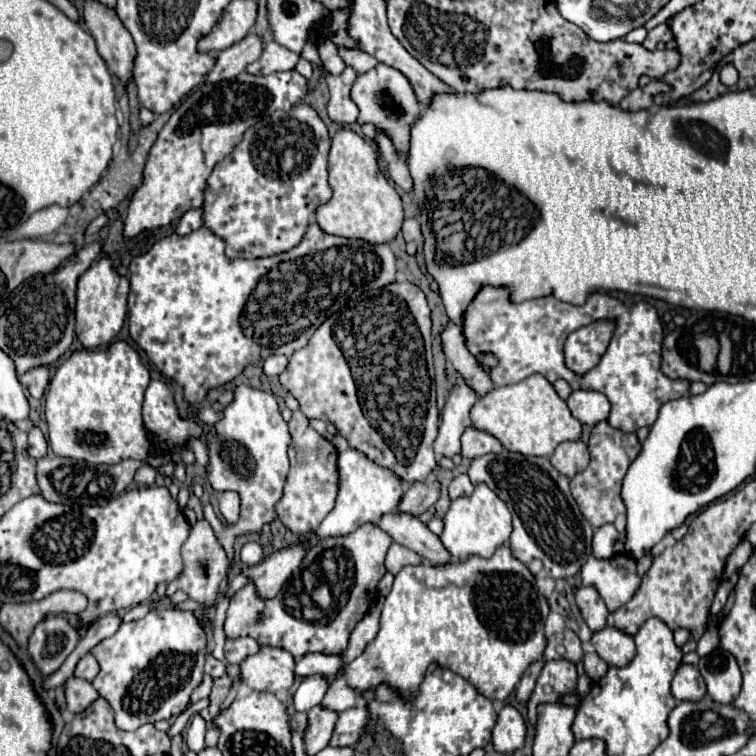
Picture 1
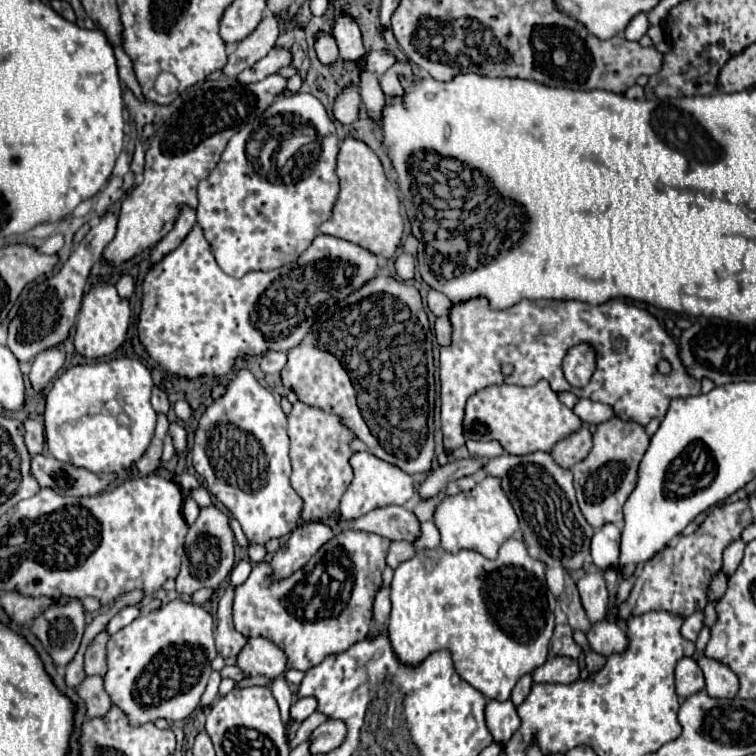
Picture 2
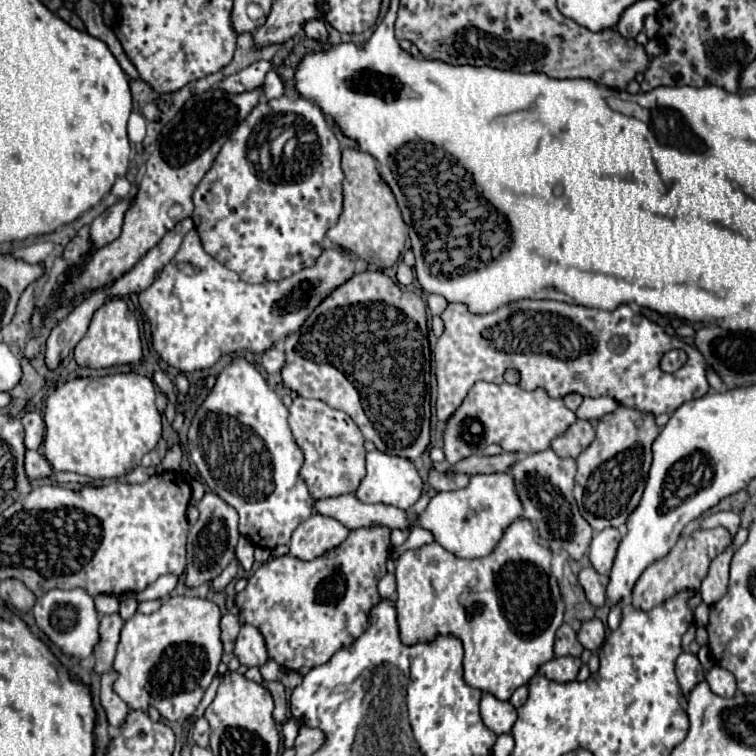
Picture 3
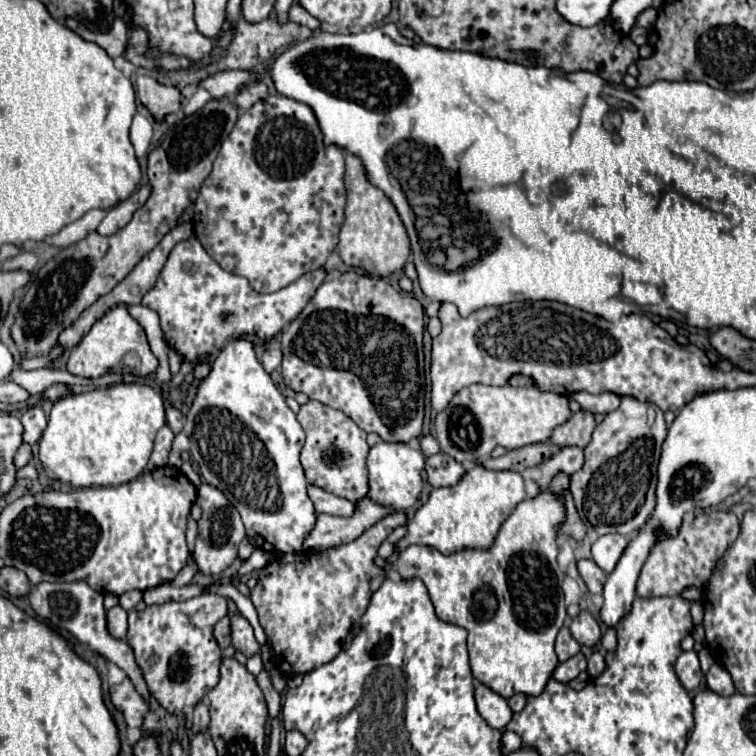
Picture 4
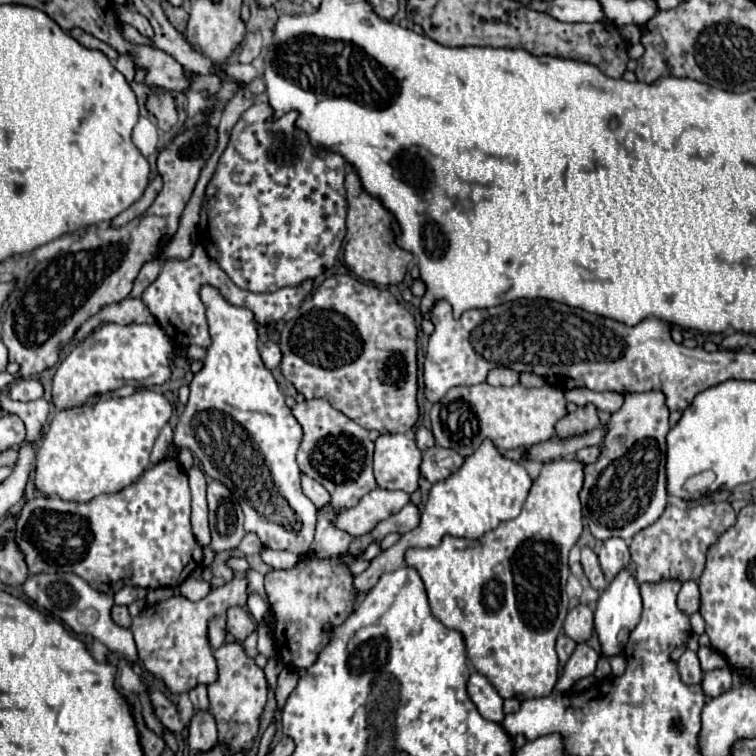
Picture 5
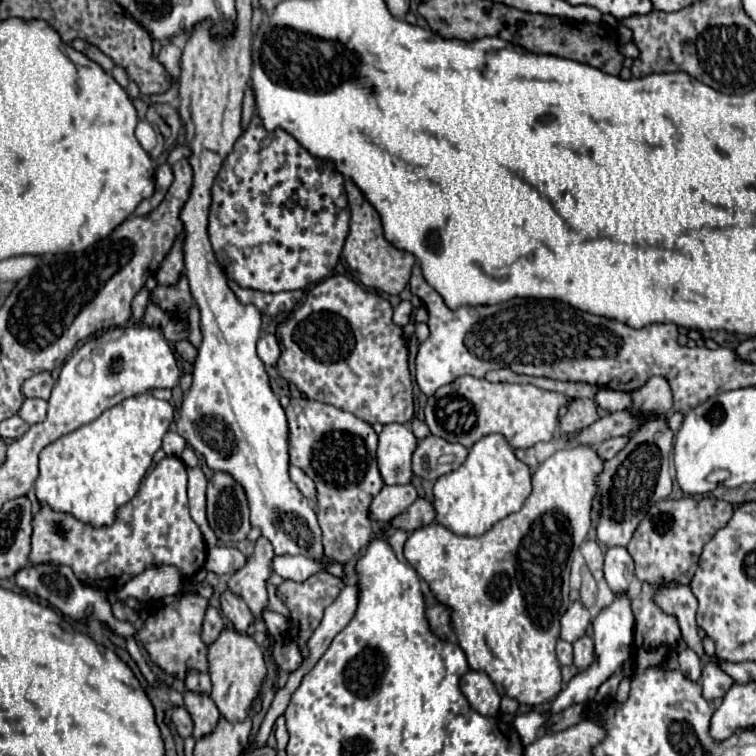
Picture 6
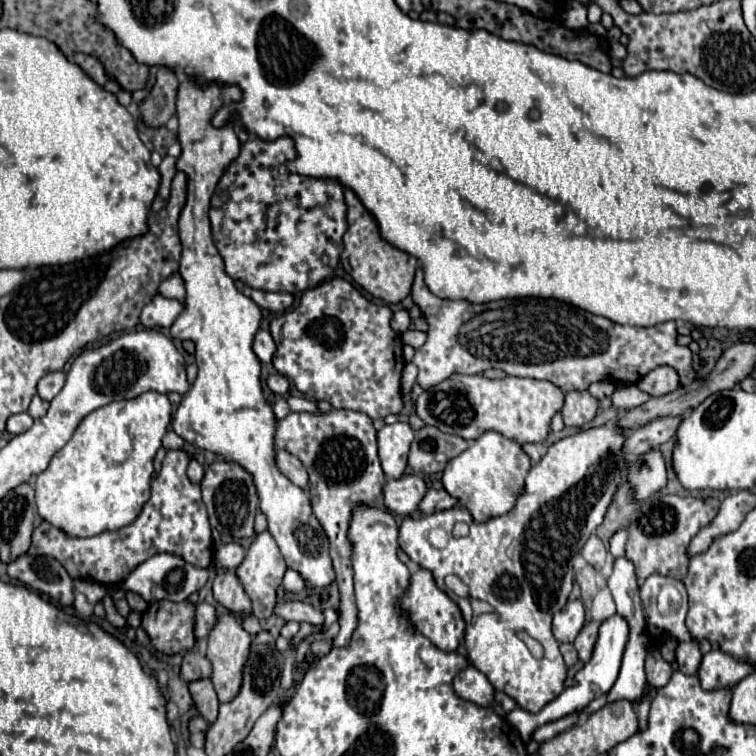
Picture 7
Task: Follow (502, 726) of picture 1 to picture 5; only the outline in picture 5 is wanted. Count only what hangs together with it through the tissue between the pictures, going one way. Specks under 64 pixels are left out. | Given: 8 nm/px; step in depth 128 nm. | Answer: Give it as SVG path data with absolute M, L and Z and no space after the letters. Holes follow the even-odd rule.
M474 672L468 680L468 694L472 698L472 702L476 704L478 712L490 720L500 724L504 720L504 710L502 710L502 698L498 696L498 692L492 688L492 684L480 676L478 672Z

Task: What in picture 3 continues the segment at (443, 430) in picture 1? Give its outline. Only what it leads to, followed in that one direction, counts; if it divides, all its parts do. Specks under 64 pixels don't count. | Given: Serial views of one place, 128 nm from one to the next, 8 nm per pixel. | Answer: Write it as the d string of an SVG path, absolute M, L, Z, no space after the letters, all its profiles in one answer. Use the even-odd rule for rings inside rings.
M520 300L490 314L472 314L466 304L448 304L442 320L446 328L434 350L440 422L448 422L474 382L504 382L506 368L520 372L524 390L544 388L552 398L570 392L588 398L610 396L622 406L654 416L672 414L684 400L708 392L706 364L700 352L680 338L668 336L628 304L604 312L556 300ZM672 348L684 350L688 360L680 370L666 374L660 370L660 358Z

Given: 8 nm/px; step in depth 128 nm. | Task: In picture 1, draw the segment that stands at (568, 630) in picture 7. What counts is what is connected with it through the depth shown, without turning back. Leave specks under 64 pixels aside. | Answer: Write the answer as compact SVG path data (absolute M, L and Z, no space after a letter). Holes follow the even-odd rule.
M606 626L604 630L596 632L592 636L592 646L604 662L618 668L630 664L630 660L636 656L634 638L616 630L614 626Z

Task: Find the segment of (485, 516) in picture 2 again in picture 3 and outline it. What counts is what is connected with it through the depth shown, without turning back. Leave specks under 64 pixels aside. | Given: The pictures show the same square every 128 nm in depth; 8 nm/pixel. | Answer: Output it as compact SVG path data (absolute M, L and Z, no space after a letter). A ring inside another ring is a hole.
M508 472L476 474L462 490L438 492L420 516L420 526L430 530L436 542L448 552L464 558L482 558L494 550L506 528L518 520L522 512L524 510L520 508L520 500L514 490L514 480Z

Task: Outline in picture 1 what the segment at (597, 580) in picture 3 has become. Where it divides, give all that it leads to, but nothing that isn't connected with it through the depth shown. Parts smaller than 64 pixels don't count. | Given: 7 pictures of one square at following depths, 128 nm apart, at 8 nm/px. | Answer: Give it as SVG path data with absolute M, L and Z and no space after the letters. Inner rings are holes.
M580 586L578 588L576 604L578 604L578 608L582 612L582 618L586 620L588 628L592 632L598 632L600 628L606 626L606 618L608 618L606 604L592 586Z

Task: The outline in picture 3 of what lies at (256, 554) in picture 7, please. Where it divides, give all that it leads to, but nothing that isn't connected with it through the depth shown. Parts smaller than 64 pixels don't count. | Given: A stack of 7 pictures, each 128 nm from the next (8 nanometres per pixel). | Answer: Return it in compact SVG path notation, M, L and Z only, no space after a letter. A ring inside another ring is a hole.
M172 596L168 598L160 610L152 614L136 612L128 622L124 622L118 642L118 652L114 658L114 672L118 678L114 680L114 692L126 702L130 710L148 710L154 706L166 720L186 720L198 708L206 688L216 676L220 658L222 658L222 642L220 642L220 610L214 602L190 596Z

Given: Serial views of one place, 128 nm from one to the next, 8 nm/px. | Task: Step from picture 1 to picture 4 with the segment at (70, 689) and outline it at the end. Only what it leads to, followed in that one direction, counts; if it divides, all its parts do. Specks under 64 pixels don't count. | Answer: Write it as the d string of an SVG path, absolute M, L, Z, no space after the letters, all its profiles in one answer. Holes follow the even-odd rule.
M124 678L120 684L110 686L110 700L116 710L124 714L128 736L132 736L134 730L142 728L142 716L144 712L148 712L148 704L142 700L142 696L136 692L134 684L128 678Z

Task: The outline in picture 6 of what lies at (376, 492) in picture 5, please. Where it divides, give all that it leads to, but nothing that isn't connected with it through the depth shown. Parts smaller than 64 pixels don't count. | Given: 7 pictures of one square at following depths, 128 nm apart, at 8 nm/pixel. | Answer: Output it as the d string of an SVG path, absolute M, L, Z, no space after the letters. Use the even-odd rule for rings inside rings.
M412 484L404 486L384 486L378 496L372 498L368 508L368 518L374 522L390 522L394 516L404 512L418 498Z

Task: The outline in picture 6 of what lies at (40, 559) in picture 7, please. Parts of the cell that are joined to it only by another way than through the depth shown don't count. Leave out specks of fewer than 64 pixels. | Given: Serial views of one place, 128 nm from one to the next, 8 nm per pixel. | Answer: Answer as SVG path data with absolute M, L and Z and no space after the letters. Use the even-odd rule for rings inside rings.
M38 564L38 566L26 566L24 570L20 570L16 574L16 584L30 592L30 594L36 594L38 598L50 602L50 606L58 608L64 616L70 616L74 620L86 620L88 622L88 616L86 616L86 606L92 608L92 616L90 620L98 620L100 624L108 626L114 634L122 636L122 638L128 638L128 636L134 636L134 626L130 622L120 622L116 618L112 618L112 606L108 602L108 596L100 590L94 590L94 588L88 588L84 582L80 582L72 568L68 566L52 566L52 564Z

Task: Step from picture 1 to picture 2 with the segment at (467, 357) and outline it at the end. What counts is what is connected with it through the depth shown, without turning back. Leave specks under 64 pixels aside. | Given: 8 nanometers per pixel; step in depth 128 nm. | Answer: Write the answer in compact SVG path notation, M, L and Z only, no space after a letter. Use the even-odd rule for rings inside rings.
M440 316L438 320L436 320L436 326L434 326L434 330L436 330L436 340L438 340L438 344L440 346L450 346L450 336L452 336L452 324L450 324L450 318L448 316Z

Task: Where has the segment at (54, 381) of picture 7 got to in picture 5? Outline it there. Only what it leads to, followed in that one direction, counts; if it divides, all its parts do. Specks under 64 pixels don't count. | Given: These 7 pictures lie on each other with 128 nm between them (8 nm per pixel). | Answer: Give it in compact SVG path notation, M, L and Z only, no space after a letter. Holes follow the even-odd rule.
M18 380L8 386L8 396L12 400L20 400L20 402L38 400L38 398L42 398L42 394L44 394L42 384L36 380Z

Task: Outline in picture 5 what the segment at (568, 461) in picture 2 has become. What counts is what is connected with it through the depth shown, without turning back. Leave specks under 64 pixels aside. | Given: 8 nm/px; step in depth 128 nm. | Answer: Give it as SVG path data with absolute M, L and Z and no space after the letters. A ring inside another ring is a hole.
M592 404L578 408L572 414L566 414L562 420L556 424L556 436L558 438L570 438L570 436L580 436L586 434L594 428L600 426L598 420L598 410L592 408Z

